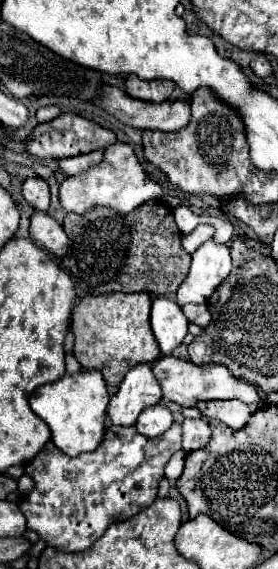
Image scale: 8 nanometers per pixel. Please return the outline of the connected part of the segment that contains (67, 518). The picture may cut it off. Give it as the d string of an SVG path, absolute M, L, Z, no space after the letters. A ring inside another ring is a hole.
M173 423L167 433L151 439L137 433L135 427L113 425L105 431L105 439L95 451L81 453L75 459L65 459L65 455L49 441L45 449L41 449L41 453L25 465L25 473L35 481L35 489L21 501L21 511L27 517L27 529L37 531L47 545L67 553L89 549L111 523L133 517L157 499L157 483L163 477L163 469L169 457L181 449L181 433L181 423Z

